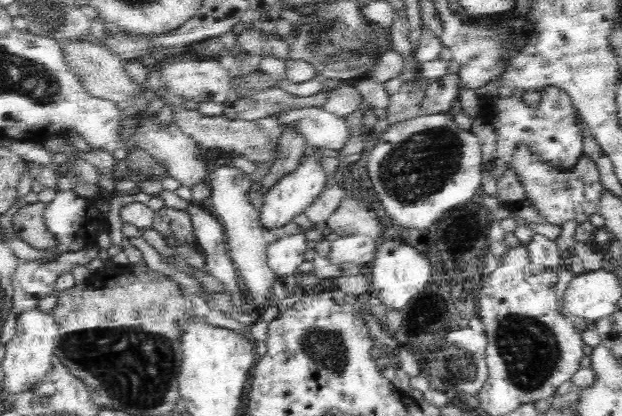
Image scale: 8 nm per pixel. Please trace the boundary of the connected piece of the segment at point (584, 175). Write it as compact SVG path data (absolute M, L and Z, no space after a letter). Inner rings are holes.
M520 147L513 154L511 162L513 168L521 178L526 194L535 204L541 216L545 216L550 224L563 224L567 220L575 220L578 223L589 220L592 214L599 212L598 198L603 190L598 167L586 154L582 153L576 166L569 171L560 171L550 165L542 165L540 159L530 155L528 147Z

